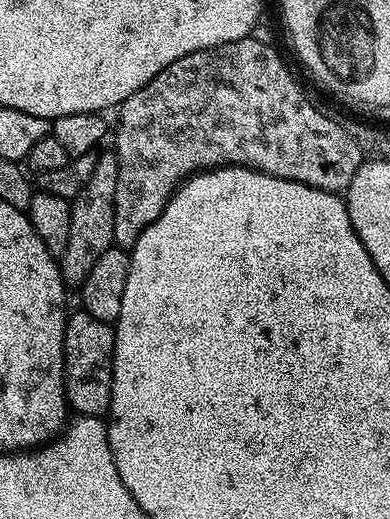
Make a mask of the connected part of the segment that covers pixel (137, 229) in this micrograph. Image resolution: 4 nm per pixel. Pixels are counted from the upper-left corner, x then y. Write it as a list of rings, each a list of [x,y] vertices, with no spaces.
[[[255,37],[189,52],[189,56],[173,60],[169,68],[157,72],[145,88],[133,92],[133,96],[118,107],[119,123],[113,126],[113,153],[119,161],[113,208],[114,245],[134,246],[141,232],[165,212],[176,190],[192,174],[221,166],[244,166],[281,180],[309,184],[330,194],[342,195],[349,188],[353,176],[357,176],[357,168],[365,161],[364,152],[349,136],[342,121],[334,122],[307,99],[282,56],[269,43]]]

